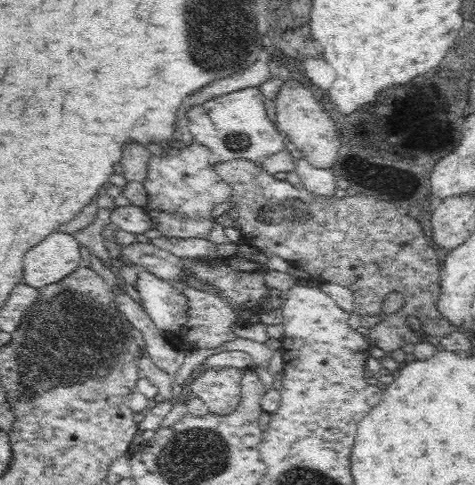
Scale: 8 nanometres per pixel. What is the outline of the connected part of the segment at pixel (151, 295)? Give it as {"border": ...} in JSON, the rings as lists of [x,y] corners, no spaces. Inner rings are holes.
{"border":[[[140,271],[137,275],[135,287],[148,317],[152,319],[153,324],[158,329],[167,330],[168,333],[176,332],[190,319],[188,299],[182,292],[176,290],[172,281],[162,279],[148,271]]]}

